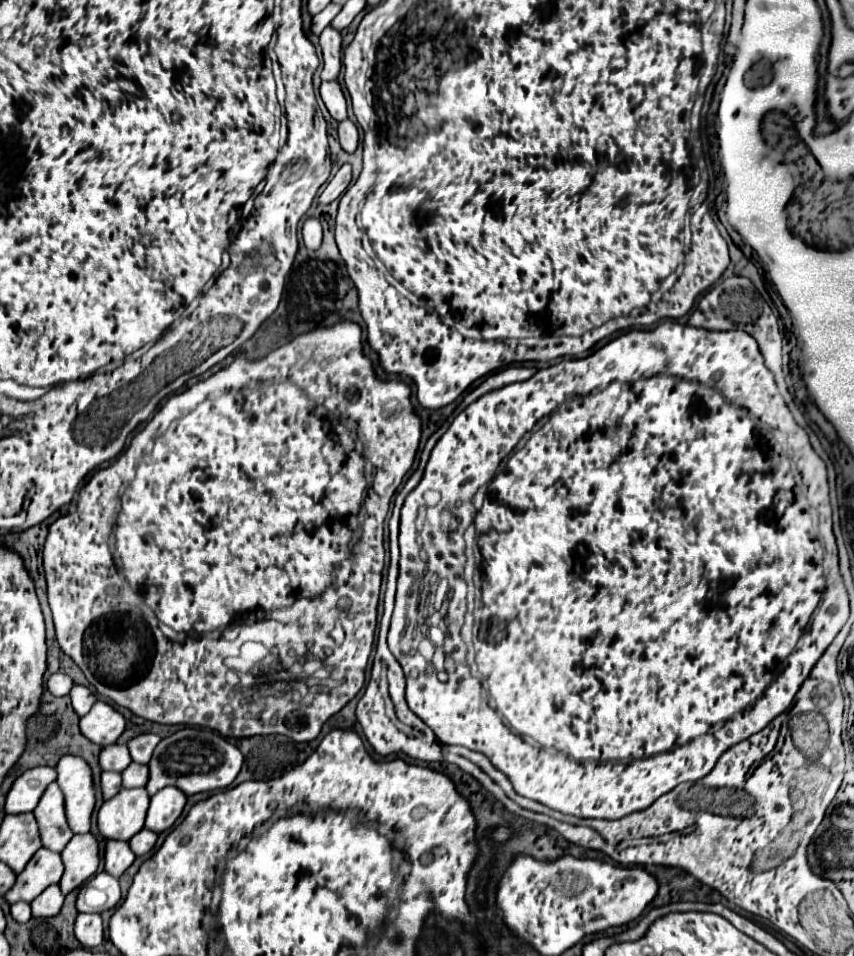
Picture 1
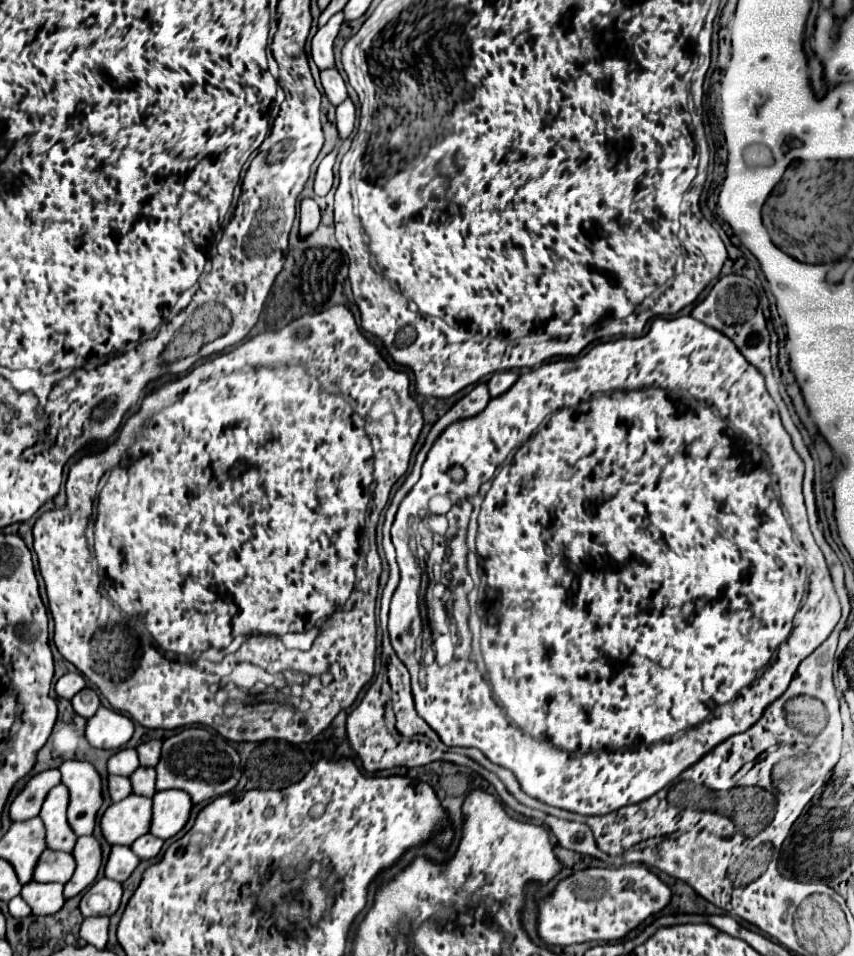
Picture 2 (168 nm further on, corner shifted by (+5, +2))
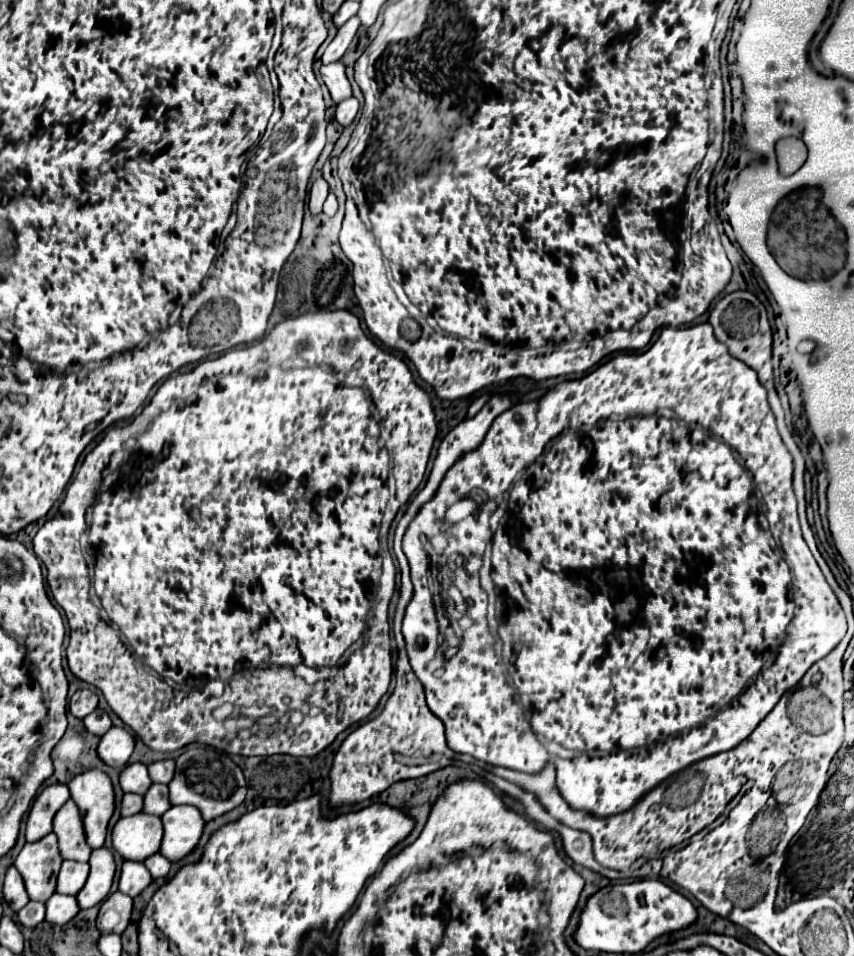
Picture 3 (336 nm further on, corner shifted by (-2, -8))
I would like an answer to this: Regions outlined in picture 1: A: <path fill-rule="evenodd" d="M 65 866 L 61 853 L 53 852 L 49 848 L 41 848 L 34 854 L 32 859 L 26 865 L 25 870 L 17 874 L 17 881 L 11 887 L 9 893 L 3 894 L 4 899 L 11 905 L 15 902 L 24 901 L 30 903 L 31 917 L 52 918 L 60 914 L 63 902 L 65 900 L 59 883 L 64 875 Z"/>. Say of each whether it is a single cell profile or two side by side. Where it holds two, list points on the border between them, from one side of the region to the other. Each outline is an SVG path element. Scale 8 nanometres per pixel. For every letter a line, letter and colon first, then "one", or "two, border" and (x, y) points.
A: two, border (58, 884), (54, 883), (46, 887), (30, 903)

